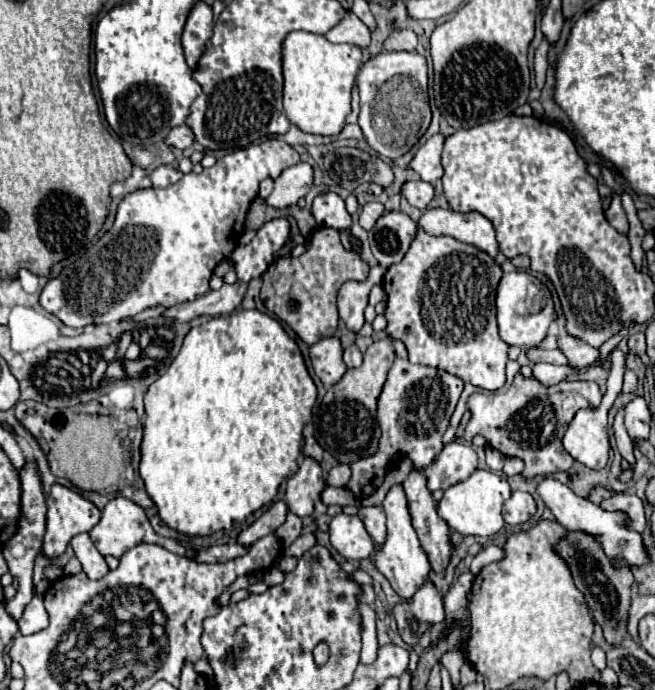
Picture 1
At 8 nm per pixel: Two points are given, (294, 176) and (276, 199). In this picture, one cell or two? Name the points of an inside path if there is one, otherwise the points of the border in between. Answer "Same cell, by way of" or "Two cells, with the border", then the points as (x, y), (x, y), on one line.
Same cell, by way of (282, 186)

